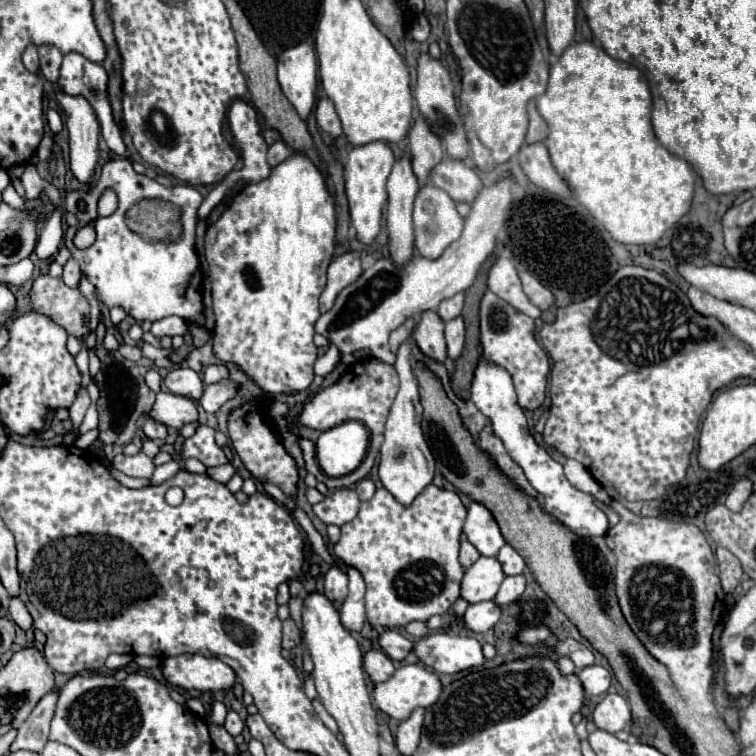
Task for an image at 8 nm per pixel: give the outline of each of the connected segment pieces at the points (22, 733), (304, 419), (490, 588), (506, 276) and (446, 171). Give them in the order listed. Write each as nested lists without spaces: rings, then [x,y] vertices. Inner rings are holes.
[[[49,692],[37,702],[29,718],[19,726],[19,734],[15,742],[11,744],[9,752],[31,750],[31,752],[41,754],[43,746],[49,742],[49,724],[55,712],[55,702],[57,702],[57,692]]]
[[[371,358],[371,360],[365,360],[365,362],[349,366],[347,372],[343,374],[343,378],[337,384],[321,390],[313,400],[309,400],[303,406],[303,412],[299,416],[299,424],[315,428],[315,430],[327,430],[331,426],[337,426],[339,422],[357,420],[357,422],[363,422],[369,428],[371,444],[369,444],[369,456],[365,456],[361,466],[357,470],[353,470],[351,474],[347,474],[347,476],[329,478],[327,474],[323,474],[323,470],[319,468],[317,462],[305,462],[307,472],[311,472],[319,482],[327,484],[329,490],[347,488],[347,486],[357,484],[359,480],[363,480],[369,474],[369,470],[371,470],[371,466],[375,462],[375,456],[379,452],[379,446],[383,442],[383,428],[385,428],[387,416],[389,416],[389,408],[391,408],[391,404],[395,400],[397,390],[399,390],[399,380],[397,380],[395,368],[385,364],[385,362],[381,362],[381,360],[377,360],[377,358]]]
[[[481,556],[471,568],[465,570],[463,582],[461,582],[461,598],[467,602],[481,602],[481,600],[493,600],[505,574],[499,566],[497,558]]]
[[[497,258],[495,260],[495,264],[489,270],[487,286],[493,294],[503,298],[515,310],[519,310],[519,312],[523,312],[531,318],[539,318],[541,310],[537,306],[533,306],[529,302],[529,298],[525,296],[525,292],[521,288],[521,280],[519,280],[517,270],[515,270],[511,260],[507,260],[507,258]]]
[[[443,158],[435,170],[429,174],[429,182],[445,190],[455,202],[471,204],[481,190],[481,180],[477,172],[467,162],[455,162],[455,158]]]

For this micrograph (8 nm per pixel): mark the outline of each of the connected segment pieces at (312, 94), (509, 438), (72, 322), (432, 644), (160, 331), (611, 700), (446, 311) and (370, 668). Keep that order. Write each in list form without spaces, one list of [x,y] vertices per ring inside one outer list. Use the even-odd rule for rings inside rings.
[[[303,42],[285,50],[277,58],[277,80],[299,118],[307,120],[317,100],[317,58],[313,46]]]
[[[481,358],[475,368],[473,382],[471,382],[471,400],[491,420],[493,432],[503,440],[509,456],[523,468],[531,486],[539,494],[543,494],[545,498],[543,508],[579,536],[605,536],[609,528],[605,512],[599,506],[595,506],[595,500],[589,494],[583,494],[577,488],[573,488],[563,474],[563,466],[557,464],[541,446],[535,444],[529,432],[529,426],[527,426],[527,418],[517,404],[515,388],[513,388],[513,382],[507,370],[503,370],[501,366],[495,366],[495,362]]]
[[[49,274],[35,278],[29,296],[33,310],[55,320],[67,334],[85,336],[89,332],[89,304],[85,296],[79,290],[65,286],[61,278]]]
[[[431,632],[417,640],[413,650],[417,658],[437,674],[455,674],[481,666],[485,660],[481,644],[475,638],[449,632]]]
[[[167,316],[163,320],[153,322],[151,326],[151,334],[161,338],[161,336],[175,336],[175,334],[183,334],[183,326],[187,330],[187,322],[183,322],[183,318],[175,318],[175,316]]]
[[[609,692],[593,710],[593,720],[597,728],[611,734],[625,730],[631,722],[631,710],[629,710],[627,700],[619,694]]]
[[[455,294],[451,298],[445,298],[439,306],[437,306],[437,314],[441,316],[441,320],[451,320],[455,316],[461,314],[461,308],[463,308],[463,294]]]
[[[369,650],[363,658],[363,668],[373,682],[383,682],[395,672],[393,662],[381,650]]]

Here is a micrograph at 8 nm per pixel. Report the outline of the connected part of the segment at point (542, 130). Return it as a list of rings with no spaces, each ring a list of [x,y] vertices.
[[[531,100],[527,104],[527,114],[529,114],[529,132],[527,132],[527,140],[525,142],[537,142],[537,140],[545,140],[547,138],[547,124],[541,118],[541,114],[537,112],[535,100]]]

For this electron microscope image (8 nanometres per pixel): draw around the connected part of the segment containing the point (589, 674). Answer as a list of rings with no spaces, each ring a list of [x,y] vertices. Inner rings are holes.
[[[587,666],[579,672],[579,680],[583,682],[583,688],[591,696],[605,694],[611,686],[611,672],[603,666]]]

